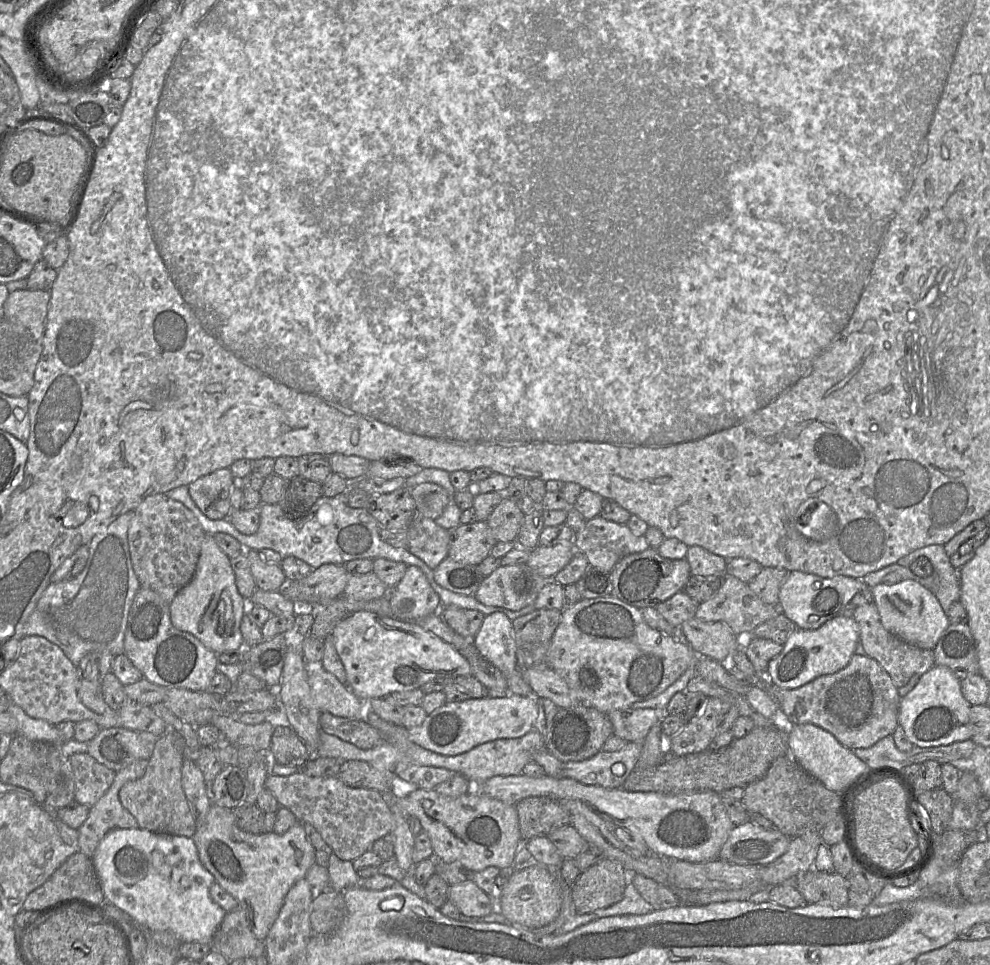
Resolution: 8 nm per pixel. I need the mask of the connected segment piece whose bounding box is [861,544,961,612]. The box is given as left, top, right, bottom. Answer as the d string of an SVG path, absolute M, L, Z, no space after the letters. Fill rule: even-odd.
M933 544L914 550L900 558L896 563L868 573L861 581L872 588L881 584L883 577L895 570L902 575L903 580L916 580L930 590L945 612L949 610L953 602L959 601L961 590L959 569L951 565L950 556L946 553L943 545ZM921 556L927 557L932 563L933 572L928 577L916 576L908 568L914 560Z

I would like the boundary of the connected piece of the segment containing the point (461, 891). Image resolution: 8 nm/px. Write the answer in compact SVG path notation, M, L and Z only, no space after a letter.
M473 881L450 885L448 900L466 916L482 917L494 911L491 897Z

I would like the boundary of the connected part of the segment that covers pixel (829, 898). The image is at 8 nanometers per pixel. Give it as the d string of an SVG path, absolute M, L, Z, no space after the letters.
M812 868L798 877L796 887L808 903L841 908L848 902L849 882L836 872Z

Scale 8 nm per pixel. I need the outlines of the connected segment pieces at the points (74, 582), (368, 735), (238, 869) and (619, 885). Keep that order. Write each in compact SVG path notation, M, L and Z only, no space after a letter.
M134 511L120 515L104 531L94 535L90 541L89 555L83 570L76 576L60 582L51 582L39 599L25 628L26 636L41 636L54 643L68 659L78 667L81 659L94 651L123 653L124 636L130 607L137 591L139 580L134 573L127 531Z
M321 712L319 720L323 731L362 749L373 748L384 741L379 730L363 720L335 716L328 712Z
M215 803L205 818L197 822L192 838L203 866L245 910L253 934L261 941L266 939L291 887L305 878L308 869L316 863L316 849L308 841L301 822L282 835L273 831L251 834L237 826L232 809Z
M604 858L582 872L572 885L577 914L589 914L619 902L628 884L628 871Z

